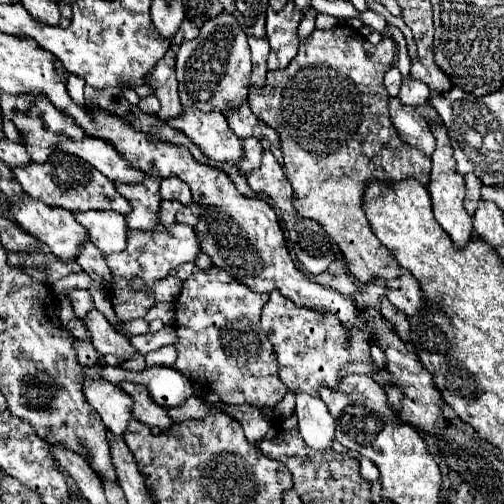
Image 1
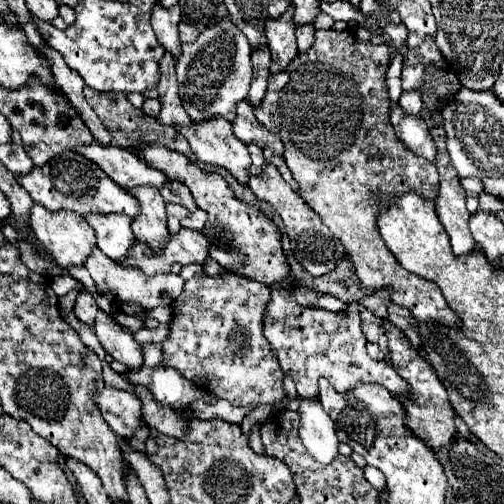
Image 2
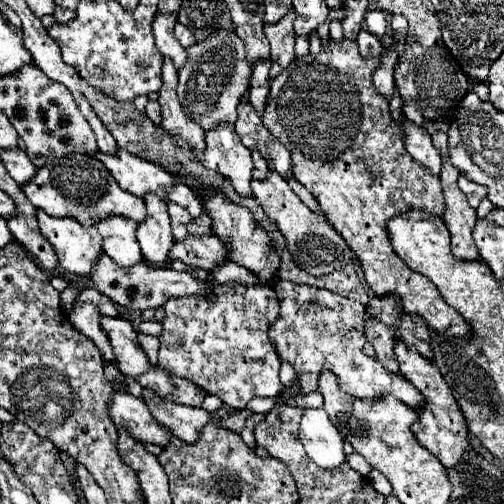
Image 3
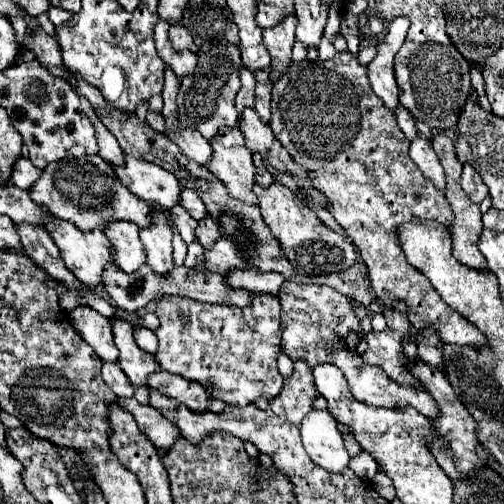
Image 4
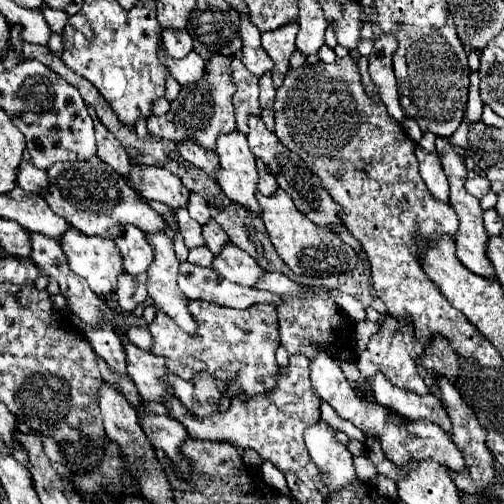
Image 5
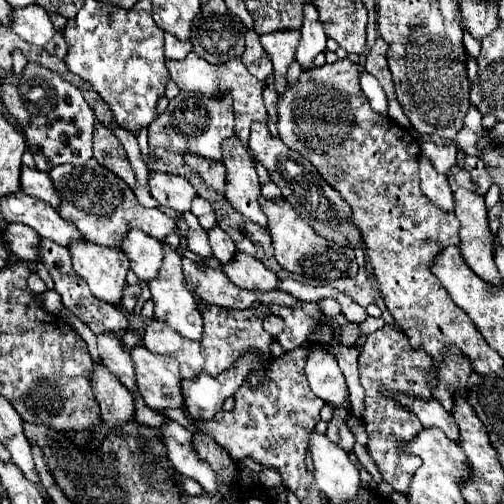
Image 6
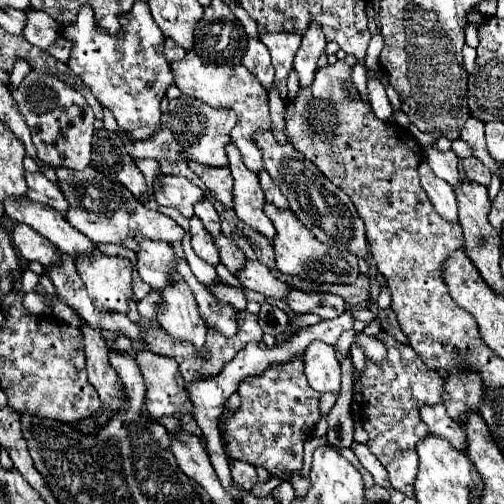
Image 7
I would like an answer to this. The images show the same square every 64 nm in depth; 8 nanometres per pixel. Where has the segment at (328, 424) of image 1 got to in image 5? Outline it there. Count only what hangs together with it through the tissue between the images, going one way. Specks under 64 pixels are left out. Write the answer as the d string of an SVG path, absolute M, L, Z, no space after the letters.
M320 420L304 432L312 462L320 468L320 480L330 492L340 492L356 480L352 454L334 438L334 430Z

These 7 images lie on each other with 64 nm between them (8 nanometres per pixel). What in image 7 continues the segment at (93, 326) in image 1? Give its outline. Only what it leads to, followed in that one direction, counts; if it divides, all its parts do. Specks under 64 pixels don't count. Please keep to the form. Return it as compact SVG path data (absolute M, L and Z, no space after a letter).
M140 350L136 354L136 362L148 388L146 410L156 422L164 416L178 418L180 412L192 414L194 404L188 396L186 382L180 376L176 360L158 356L152 350Z

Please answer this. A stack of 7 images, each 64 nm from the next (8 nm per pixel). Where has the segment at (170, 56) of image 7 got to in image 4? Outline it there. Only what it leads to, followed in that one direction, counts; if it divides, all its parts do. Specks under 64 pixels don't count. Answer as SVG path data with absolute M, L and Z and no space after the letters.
M180 24L176 26L170 26L168 30L168 38L170 38L170 44L176 52L182 52L182 50L194 50L194 44L192 44L192 36L188 34L188 30Z

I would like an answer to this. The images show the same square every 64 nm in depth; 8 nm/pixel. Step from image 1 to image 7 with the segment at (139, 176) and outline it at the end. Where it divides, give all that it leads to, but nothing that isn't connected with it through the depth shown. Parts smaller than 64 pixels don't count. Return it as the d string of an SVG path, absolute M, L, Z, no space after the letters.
M164 176L162 188L156 190L154 196L156 196L158 204L172 206L186 218L192 218L194 206L200 200L204 200L204 192L196 184L192 184L190 180L186 180L182 176Z

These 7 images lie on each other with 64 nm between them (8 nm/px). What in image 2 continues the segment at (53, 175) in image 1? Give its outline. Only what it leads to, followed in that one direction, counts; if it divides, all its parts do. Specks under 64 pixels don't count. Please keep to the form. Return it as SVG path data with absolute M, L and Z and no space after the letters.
M62 152L60 156L54 156L52 162L34 168L24 180L20 180L20 186L32 196L36 204L42 204L50 212L60 210L72 210L78 216L86 218L90 214L112 214L120 212L130 218L136 218L140 214L140 202L130 194L124 192L98 164L84 158L78 152Z

